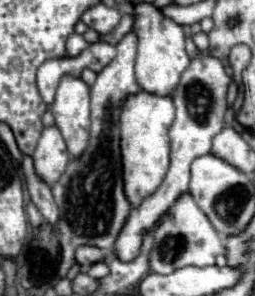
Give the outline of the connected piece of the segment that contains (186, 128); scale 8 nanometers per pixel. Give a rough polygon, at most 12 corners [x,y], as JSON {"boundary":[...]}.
{"boundary":[[206,53],[172,93],[170,169],[132,209],[114,245],[122,261],[188,191],[190,165],[224,127],[230,75]]}

